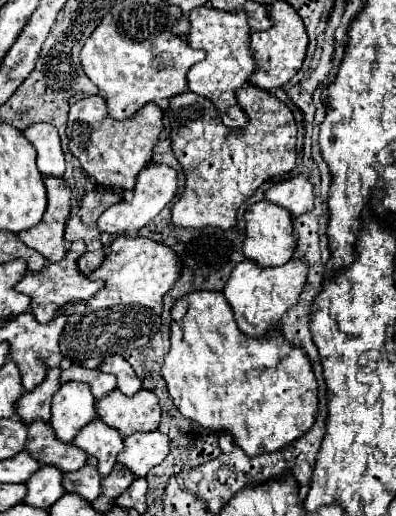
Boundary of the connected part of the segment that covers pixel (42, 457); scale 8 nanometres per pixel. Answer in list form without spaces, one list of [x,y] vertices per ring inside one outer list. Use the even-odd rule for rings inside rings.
[[[31,423],[27,431],[27,453],[39,463],[53,465],[63,473],[71,473],[85,463],[83,451],[77,451],[71,443],[59,443],[51,433],[49,423]]]

